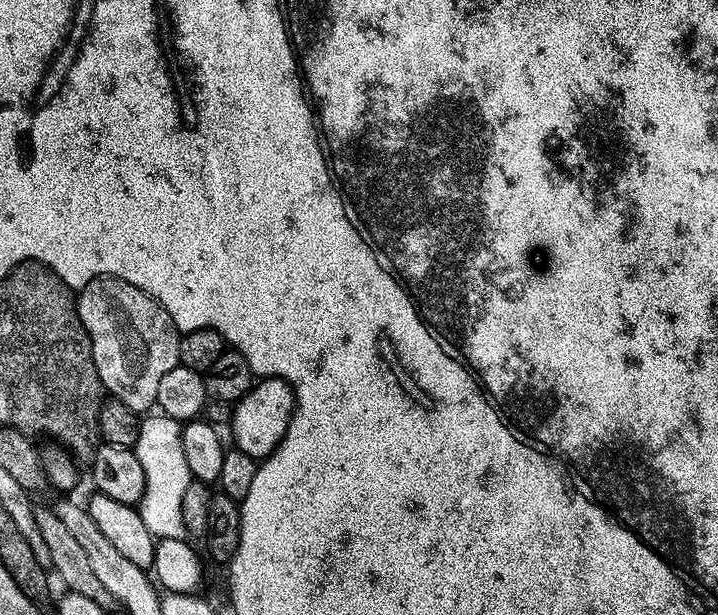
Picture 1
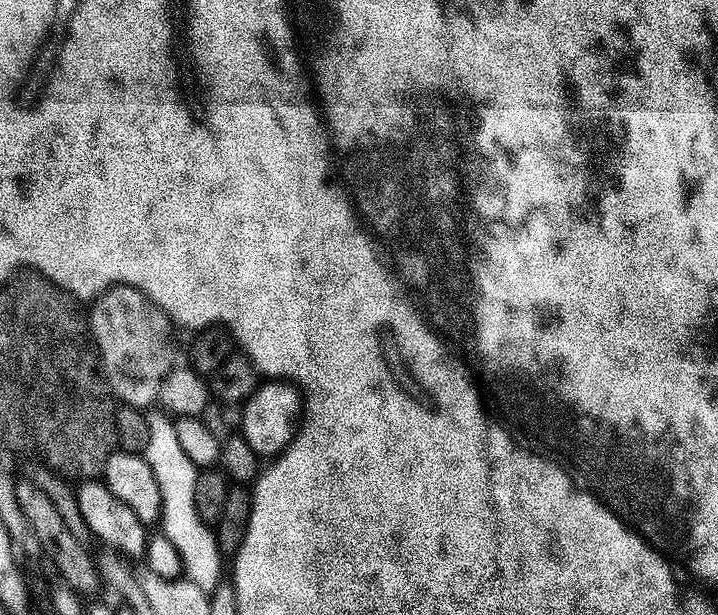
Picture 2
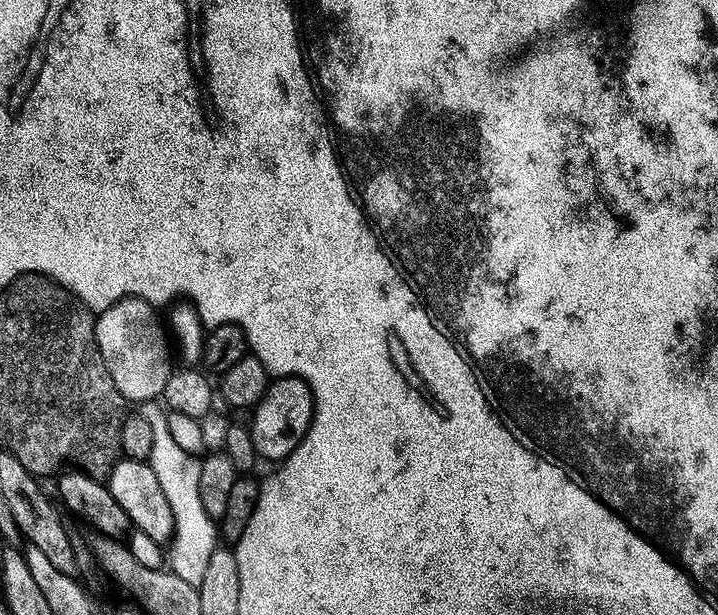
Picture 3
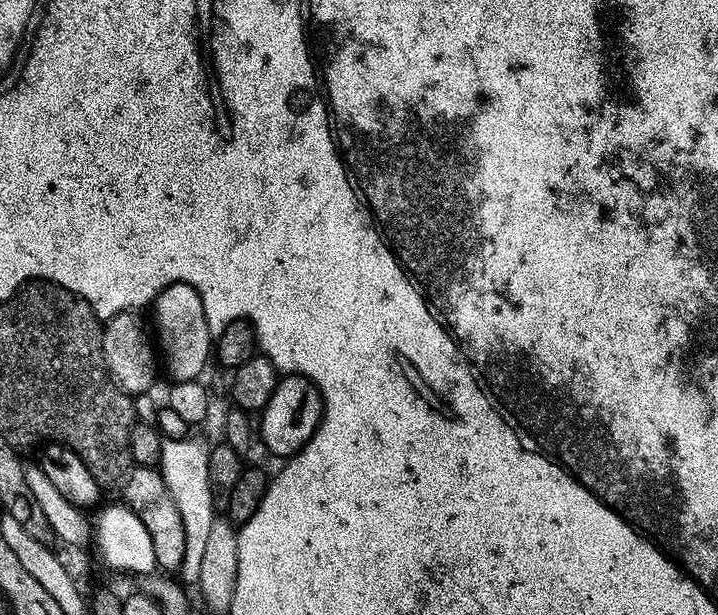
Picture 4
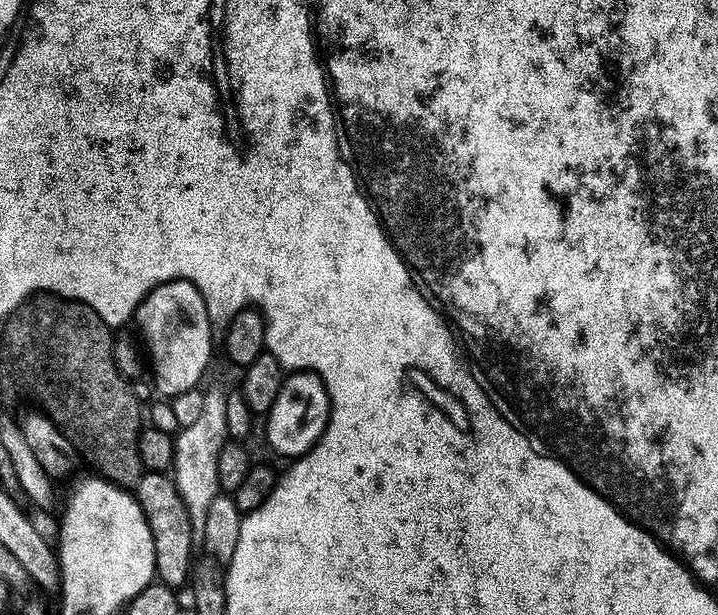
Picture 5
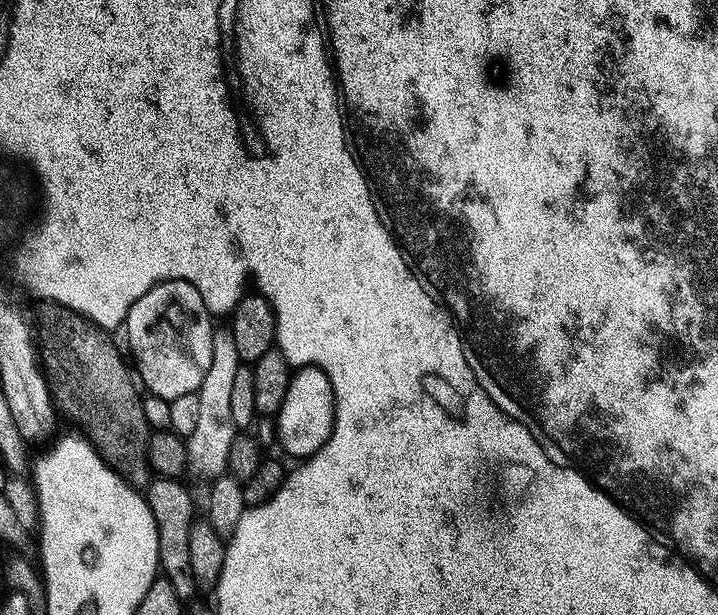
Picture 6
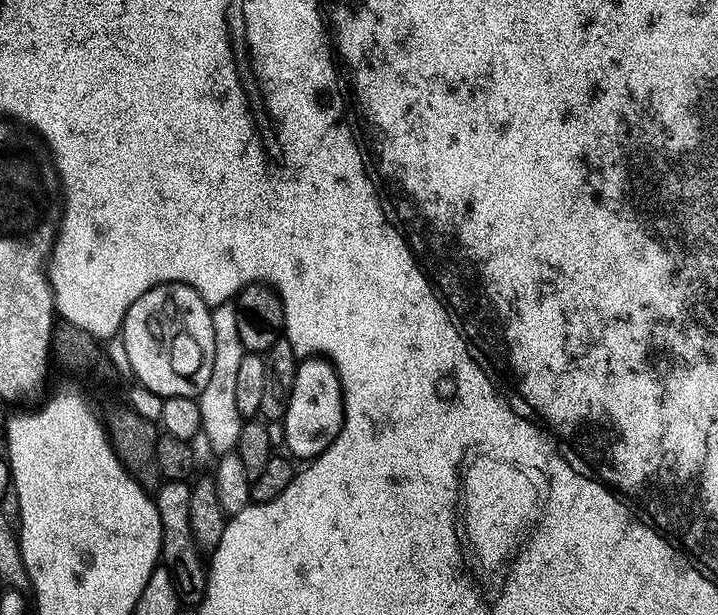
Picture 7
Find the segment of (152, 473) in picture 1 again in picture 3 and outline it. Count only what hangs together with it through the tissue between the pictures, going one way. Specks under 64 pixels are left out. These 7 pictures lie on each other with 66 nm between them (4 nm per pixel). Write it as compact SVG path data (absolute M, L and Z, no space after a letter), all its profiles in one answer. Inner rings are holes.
M145 403L142 414L146 422L150 422L154 434L154 450L150 457L150 463L154 474L158 474L158 483L162 485L162 494L166 494L166 502L170 502L170 514L174 516L174 534L170 551L166 560L170 563L170 571L178 574L182 582L190 582L190 586L199 588L202 582L202 574L206 574L206 565L210 562L210 554L218 546L217 525L202 510L202 498L198 495L198 470L200 460L195 455L182 450L170 436L167 429L166 412L159 403Z

